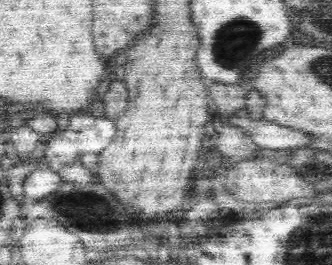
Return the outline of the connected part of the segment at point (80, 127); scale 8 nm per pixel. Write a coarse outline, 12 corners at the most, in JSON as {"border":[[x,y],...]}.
{"border":[[80,112],[65,130],[42,135],[44,158],[60,173],[87,153],[100,155],[115,121]]}

